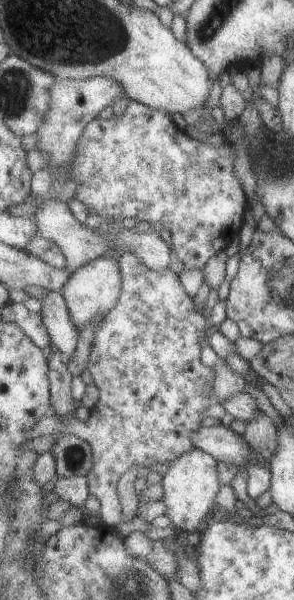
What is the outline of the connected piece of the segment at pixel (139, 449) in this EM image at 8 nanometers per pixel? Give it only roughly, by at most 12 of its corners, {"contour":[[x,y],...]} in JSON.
{"contour":[[119,257],[122,294],[97,327],[86,421],[52,412],[29,439],[91,444],[98,520],[118,482],[194,447],[214,368],[177,268]]}

